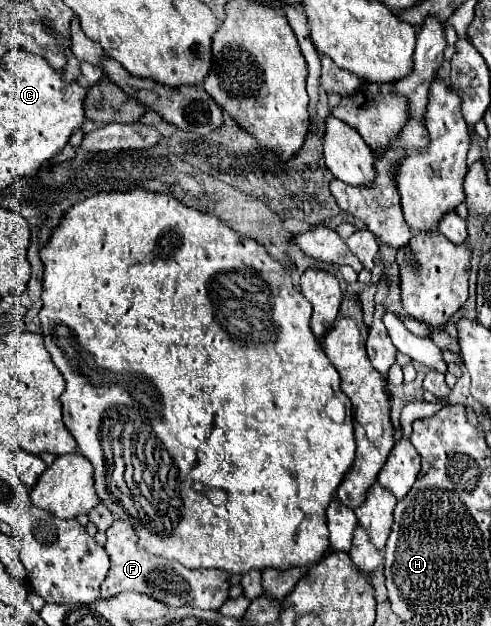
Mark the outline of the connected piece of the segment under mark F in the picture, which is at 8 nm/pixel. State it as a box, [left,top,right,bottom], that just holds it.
[101,521,229,609]

